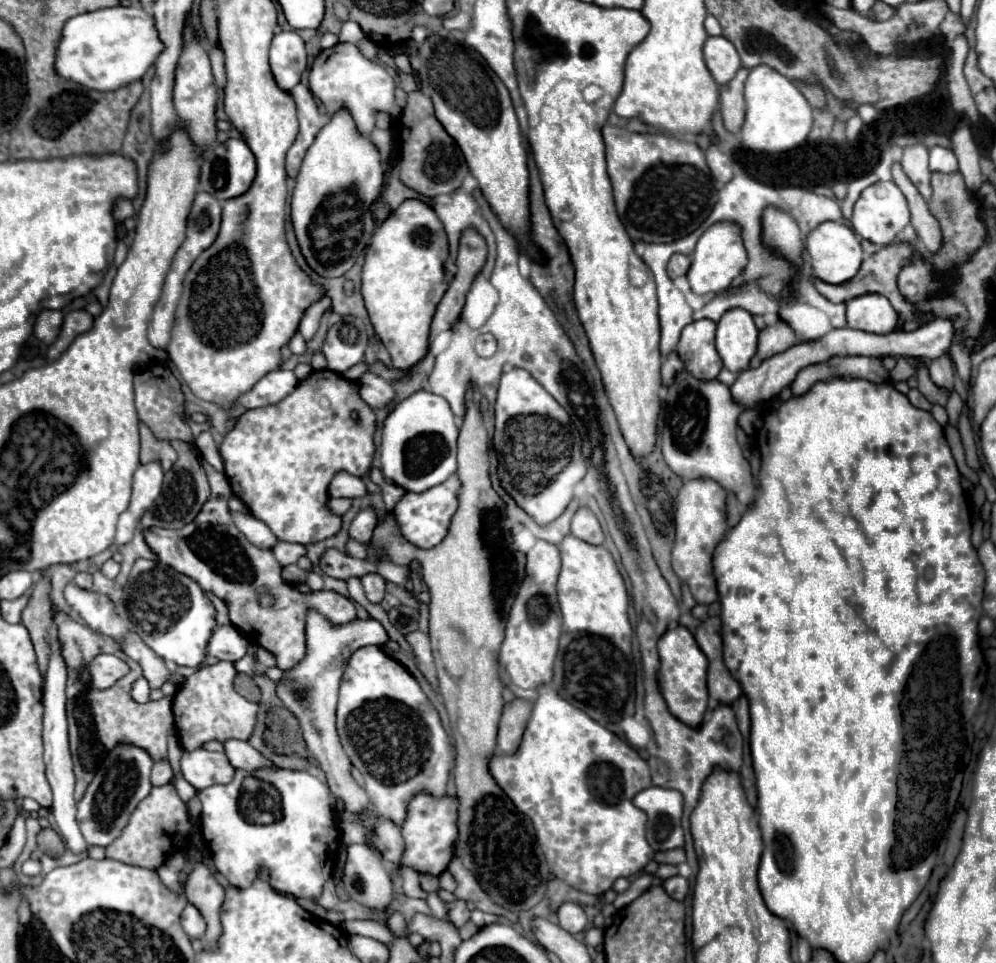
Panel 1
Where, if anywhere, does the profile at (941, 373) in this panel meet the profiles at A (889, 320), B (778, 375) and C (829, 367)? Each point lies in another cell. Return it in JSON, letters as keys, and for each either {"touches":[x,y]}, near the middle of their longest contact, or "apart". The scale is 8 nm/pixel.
{"A":"apart","B":{"touches":[939,357]},"C":"apart"}

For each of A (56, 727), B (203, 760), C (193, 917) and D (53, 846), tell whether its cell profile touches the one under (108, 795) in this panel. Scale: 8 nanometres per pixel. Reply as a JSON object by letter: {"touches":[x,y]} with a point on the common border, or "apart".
{"A":{"touches":[79,827]},"B":"apart","C":"apart","D":"apart"}

